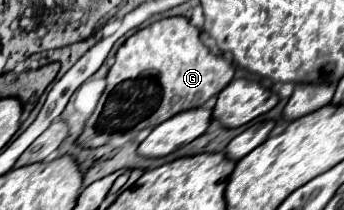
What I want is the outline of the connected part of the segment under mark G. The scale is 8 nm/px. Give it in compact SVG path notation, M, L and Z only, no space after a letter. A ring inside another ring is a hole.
M167 17L131 35L115 55L115 63L107 75L107 87L99 99L95 115L91 117L91 121L85 123L79 143L85 147L99 147L107 143L111 135L117 131L127 131L135 125L139 125L139 131L145 127L155 127L173 117L175 113L201 107L209 97L225 89L229 81L235 77L235 67L231 61L225 61L225 57L213 55L211 49L201 43L199 33L201 31L195 25L191 25L187 17Z

